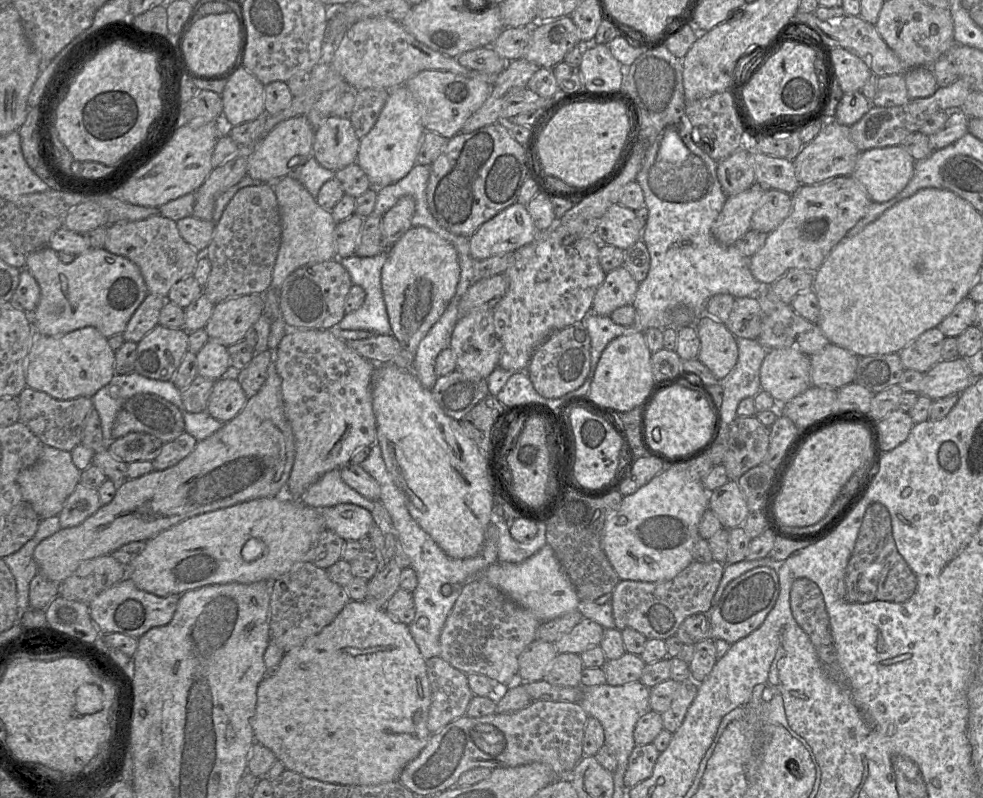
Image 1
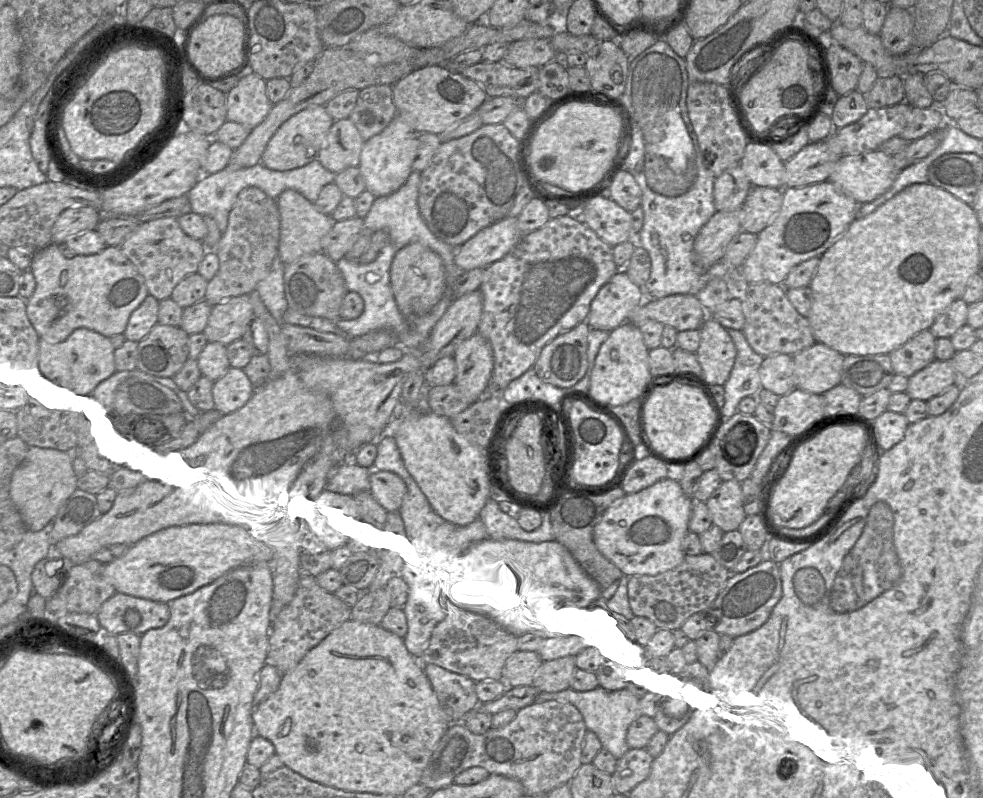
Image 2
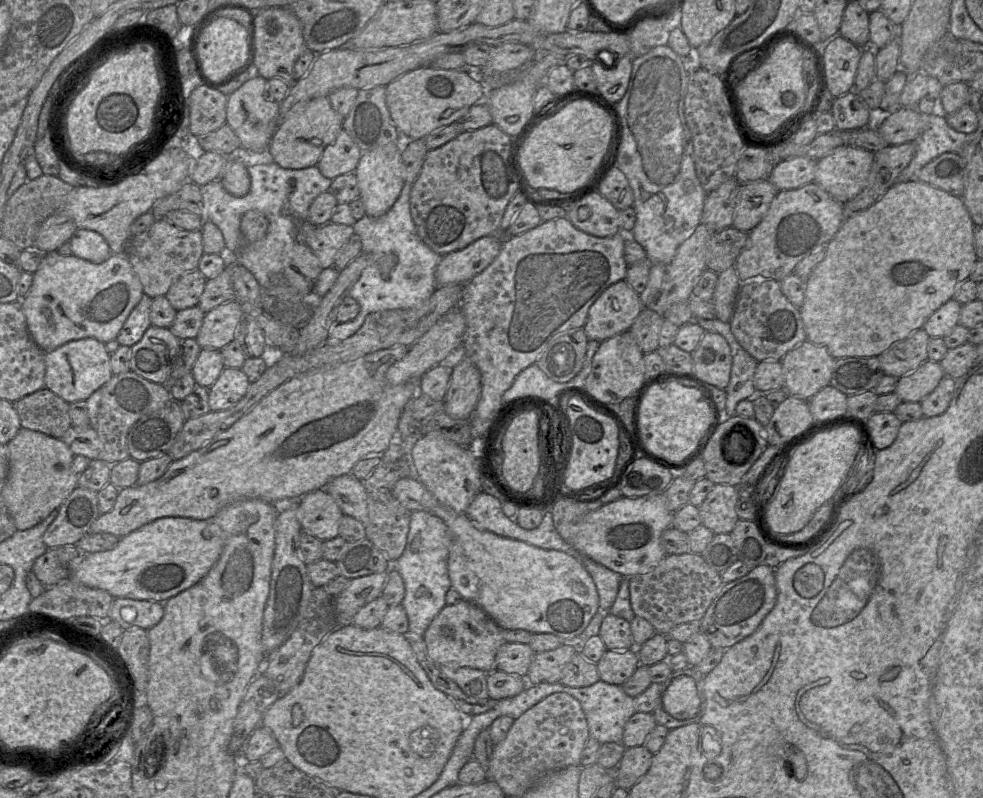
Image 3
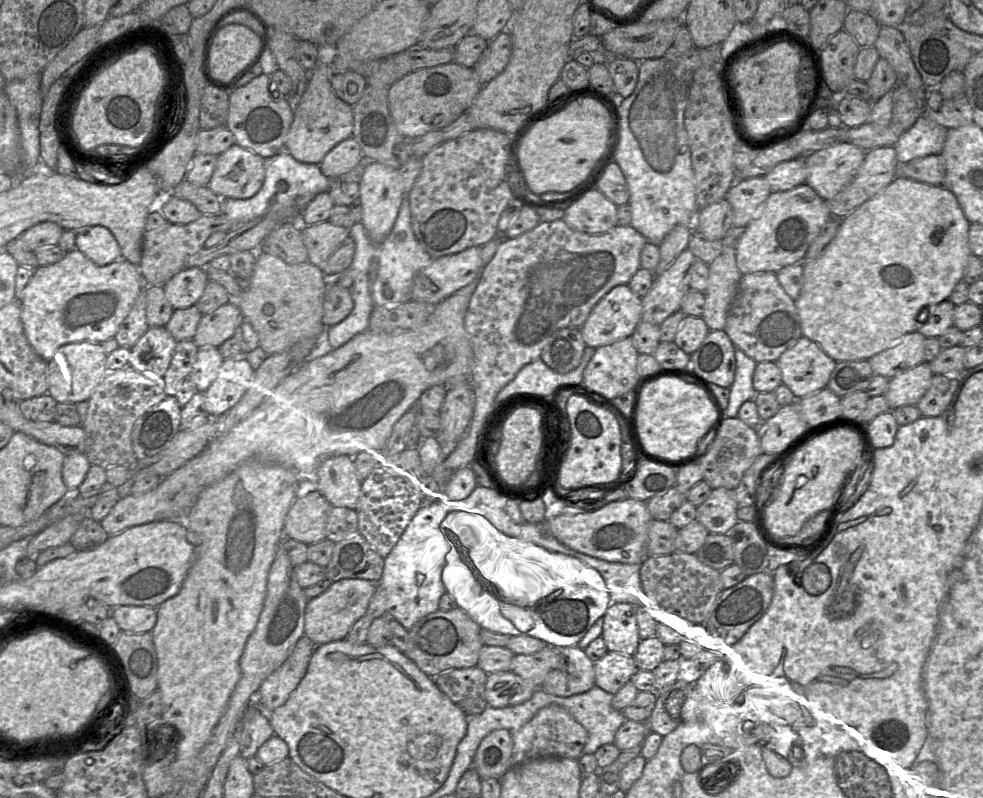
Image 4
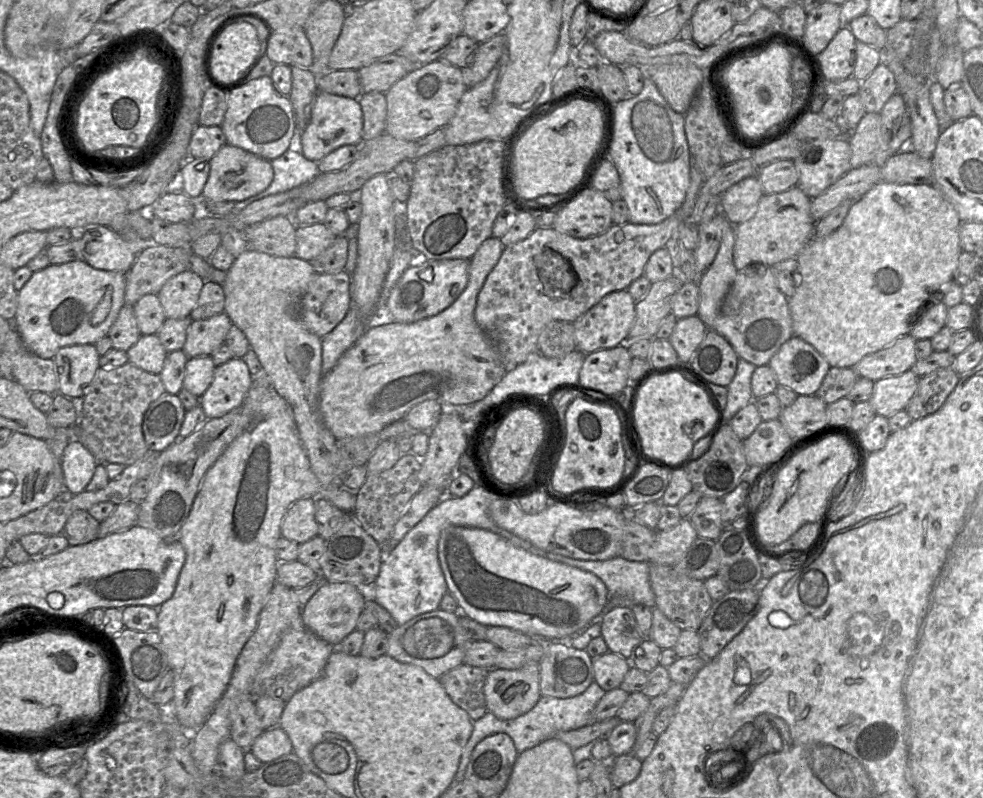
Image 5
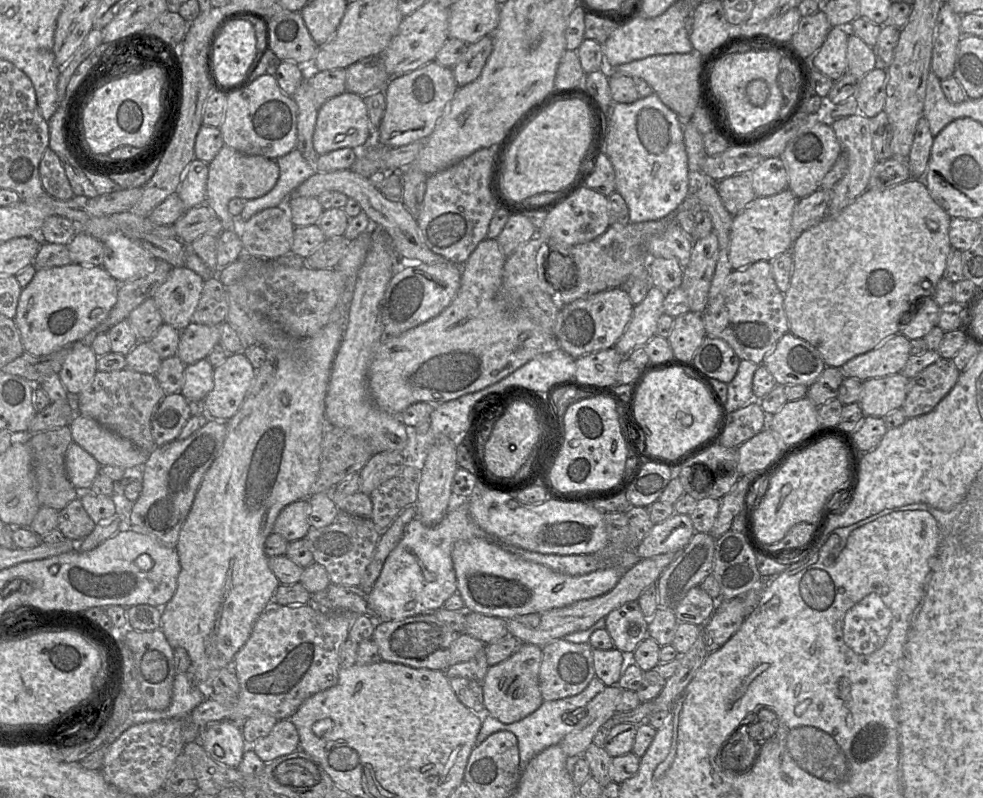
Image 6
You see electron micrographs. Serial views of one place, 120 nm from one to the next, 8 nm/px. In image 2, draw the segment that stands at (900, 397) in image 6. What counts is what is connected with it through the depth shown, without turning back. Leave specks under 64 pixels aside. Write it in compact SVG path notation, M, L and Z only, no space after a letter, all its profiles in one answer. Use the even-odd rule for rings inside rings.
M937 359L908 379L906 393L911 400L922 401L929 401L958 383L952 363Z

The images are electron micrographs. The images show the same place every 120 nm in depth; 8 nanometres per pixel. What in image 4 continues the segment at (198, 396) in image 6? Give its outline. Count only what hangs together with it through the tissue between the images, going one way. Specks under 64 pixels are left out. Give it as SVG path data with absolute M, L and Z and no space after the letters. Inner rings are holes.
M203 347L198 349L187 381L196 392L204 393L217 378L222 362L223 359L217 348Z

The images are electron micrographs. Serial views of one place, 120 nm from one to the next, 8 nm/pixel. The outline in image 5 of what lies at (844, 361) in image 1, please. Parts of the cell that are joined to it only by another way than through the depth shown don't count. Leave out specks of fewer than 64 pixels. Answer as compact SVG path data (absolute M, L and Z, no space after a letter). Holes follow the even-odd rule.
M796 335L779 348L768 365L774 371L778 385L787 387L798 395L816 395L830 369L826 359L812 345Z

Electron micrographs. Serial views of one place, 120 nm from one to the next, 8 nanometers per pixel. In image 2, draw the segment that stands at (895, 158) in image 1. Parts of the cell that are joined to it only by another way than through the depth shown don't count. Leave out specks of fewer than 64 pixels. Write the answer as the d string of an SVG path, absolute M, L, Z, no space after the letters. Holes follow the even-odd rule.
M877 149L840 157L827 181L864 204L885 193L900 171L892 155Z

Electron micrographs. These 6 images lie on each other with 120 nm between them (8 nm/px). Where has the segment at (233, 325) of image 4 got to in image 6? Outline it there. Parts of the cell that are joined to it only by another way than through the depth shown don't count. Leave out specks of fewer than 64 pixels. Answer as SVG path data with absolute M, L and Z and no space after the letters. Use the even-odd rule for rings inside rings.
M191 322L180 332L177 356L185 365L207 358L220 341L220 326Z

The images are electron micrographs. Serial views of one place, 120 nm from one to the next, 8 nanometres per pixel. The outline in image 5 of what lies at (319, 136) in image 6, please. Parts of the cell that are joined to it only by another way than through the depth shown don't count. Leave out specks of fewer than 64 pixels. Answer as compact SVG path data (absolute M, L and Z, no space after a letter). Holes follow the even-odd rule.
M318 91L311 118L306 128L298 133L298 148L309 160L319 162L323 157L343 145L360 145L363 113L358 99Z

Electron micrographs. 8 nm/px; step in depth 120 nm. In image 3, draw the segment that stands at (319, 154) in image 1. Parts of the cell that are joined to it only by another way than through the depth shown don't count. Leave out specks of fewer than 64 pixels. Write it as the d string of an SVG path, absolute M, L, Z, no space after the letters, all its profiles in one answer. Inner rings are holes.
M342 129L337 138L324 149L317 167L325 177L333 180L339 175L354 172L361 155L361 149Z

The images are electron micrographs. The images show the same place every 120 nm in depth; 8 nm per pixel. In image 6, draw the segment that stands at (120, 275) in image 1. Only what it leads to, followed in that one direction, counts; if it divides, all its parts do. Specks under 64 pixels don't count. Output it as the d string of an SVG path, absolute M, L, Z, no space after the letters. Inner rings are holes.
M70 263L36 271L20 293L14 317L24 351L40 357L81 341L108 316L119 286L102 266Z

